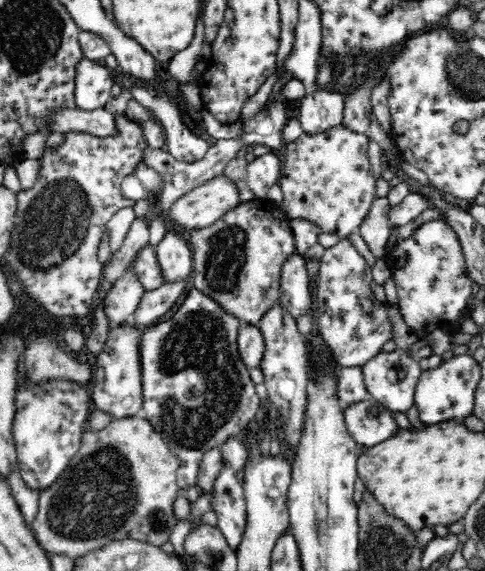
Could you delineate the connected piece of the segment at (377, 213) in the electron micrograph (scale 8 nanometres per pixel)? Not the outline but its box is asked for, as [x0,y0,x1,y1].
[359,197,392,258]

